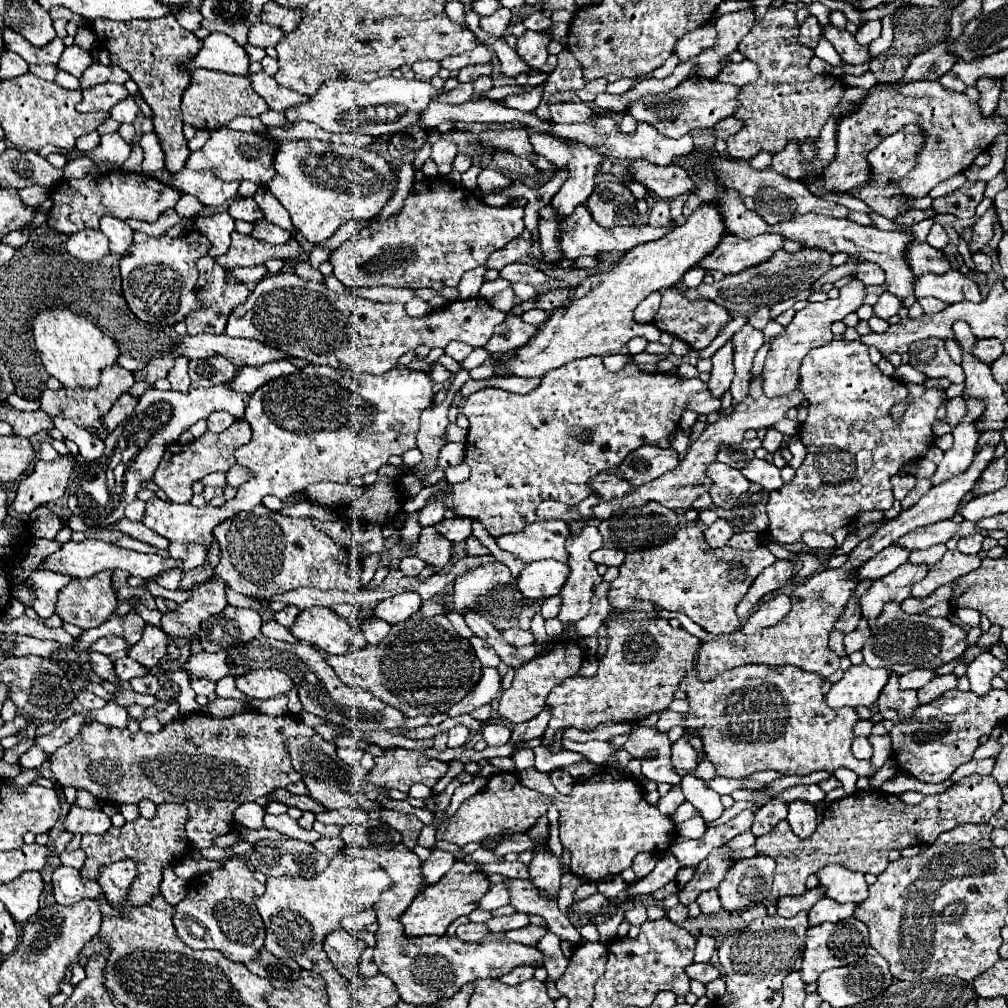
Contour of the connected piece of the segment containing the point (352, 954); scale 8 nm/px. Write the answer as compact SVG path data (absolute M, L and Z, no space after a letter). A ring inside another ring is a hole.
M346 930L340 932L332 932L326 936L324 942L324 950L328 954L328 958L332 960L332 964L340 970L342 976L346 978L354 978L356 970L354 968L346 968L346 964L358 964L358 958L364 950L364 942L350 936Z

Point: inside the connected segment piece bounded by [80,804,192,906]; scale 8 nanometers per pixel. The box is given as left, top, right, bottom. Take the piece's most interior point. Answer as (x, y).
(153, 844)

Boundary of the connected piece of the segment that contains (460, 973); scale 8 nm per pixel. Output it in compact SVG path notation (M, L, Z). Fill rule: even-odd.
M398 844L394 850L386 850L386 852L346 846L344 854L374 860L378 866L382 866L388 872L392 880L392 886L384 890L378 902L374 904L374 910L378 914L378 930L374 934L376 936L374 964L384 976L388 976L396 984L400 992L400 1000L414 1006L434 1006L442 998L452 998L464 984L474 982L478 978L500 978L502 974L508 974L512 968L522 964L542 966L542 954L536 948L518 946L516 942L510 942L506 938L498 942L470 944L458 938L406 936L400 916L412 904L412 900L416 898L416 894L422 890L426 882L422 874L422 860L404 844Z

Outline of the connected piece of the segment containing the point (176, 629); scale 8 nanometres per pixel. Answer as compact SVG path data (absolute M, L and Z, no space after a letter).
M208 580L204 584L194 586L194 594L188 602L178 604L174 612L162 616L162 630L172 634L174 638L188 638L190 642L198 640L200 622L208 616L222 612L226 608L224 582Z

